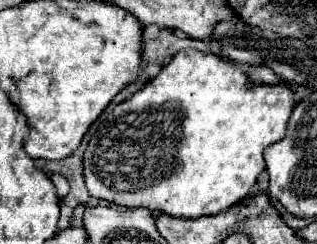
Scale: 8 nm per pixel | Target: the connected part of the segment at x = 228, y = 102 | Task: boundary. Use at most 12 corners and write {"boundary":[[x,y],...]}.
{"boundary":[[184,49],[102,121],[92,197],[178,219],[248,197],[290,89]]}

